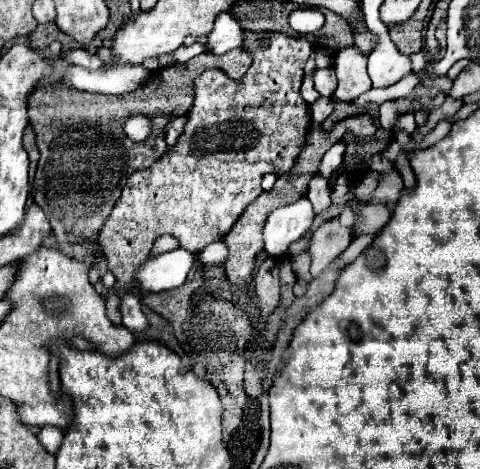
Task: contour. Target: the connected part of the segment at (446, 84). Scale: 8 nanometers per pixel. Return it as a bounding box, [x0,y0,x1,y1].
[422,76,452,92]

